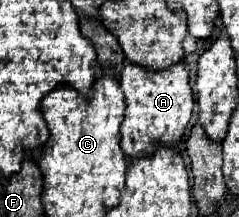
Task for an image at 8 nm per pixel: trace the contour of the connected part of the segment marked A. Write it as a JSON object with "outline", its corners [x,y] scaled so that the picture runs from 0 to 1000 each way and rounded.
{"outline":[[[745,286],[686,332],[619,332],[561,295],[527,295],[502,350],[502,406],[527,470],[527,525],[502,590],[502,682],[544,737],[644,710],[661,673],[728,673],[770,627],[812,516],[812,442],[770,286]]]}

